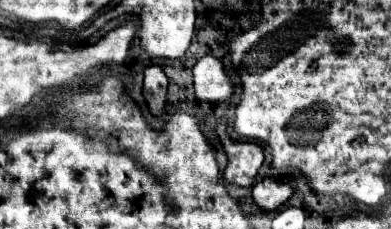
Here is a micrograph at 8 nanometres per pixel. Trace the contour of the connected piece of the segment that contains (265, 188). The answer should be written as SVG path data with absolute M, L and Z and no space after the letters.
M262 180L254 186L252 190L252 196L254 196L254 202L264 208L264 210L274 210L278 208L280 204L284 204L290 196L294 194L292 186L284 180Z

